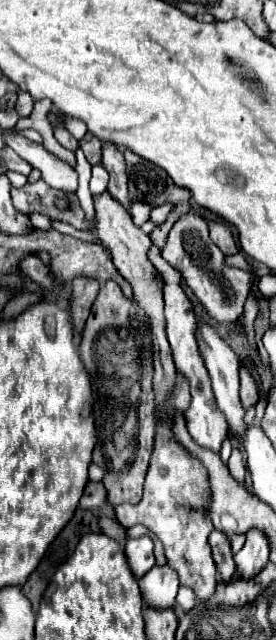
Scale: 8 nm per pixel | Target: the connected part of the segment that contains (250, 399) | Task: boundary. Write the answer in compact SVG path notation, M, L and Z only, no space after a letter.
M240 368L240 400L242 404L248 404L244 408L250 408L258 398L258 388L256 388L256 380L252 378L252 374L248 372L248 368Z

